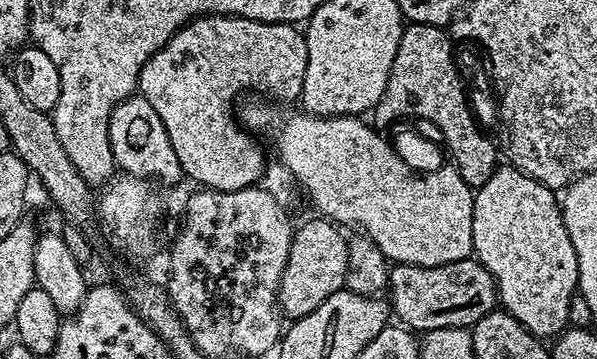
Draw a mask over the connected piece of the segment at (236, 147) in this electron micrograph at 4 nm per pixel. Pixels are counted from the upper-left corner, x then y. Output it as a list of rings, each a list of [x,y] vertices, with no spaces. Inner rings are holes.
[[[197,16],[149,58],[139,75],[137,92],[157,110],[188,181],[196,180],[196,185],[213,191],[239,191],[262,181],[259,179],[263,176],[263,148],[241,126],[236,113],[231,113],[235,99],[246,88],[252,88],[275,100],[298,101],[305,86],[306,61],[307,37],[296,25],[257,22],[240,16]]]

